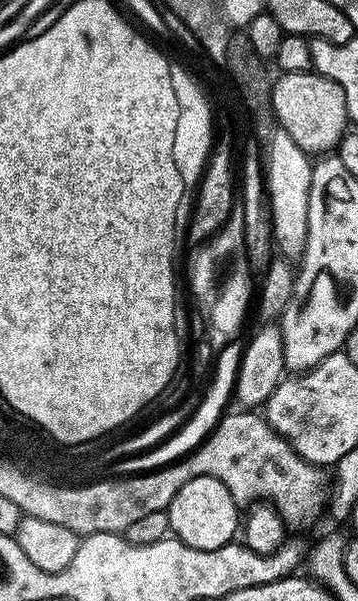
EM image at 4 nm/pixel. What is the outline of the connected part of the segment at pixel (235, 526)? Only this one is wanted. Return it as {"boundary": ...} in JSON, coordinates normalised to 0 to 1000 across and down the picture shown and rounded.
{"boundary":[[[547,794],[525,800],[525,807],[511,807],[492,827],[480,827],[469,849],[483,895],[525,905],[536,913],[615,913],[670,884],[668,839],[656,837],[648,820],[637,820],[637,814],[626,814],[626,807],[603,800],[603,794]]]}

